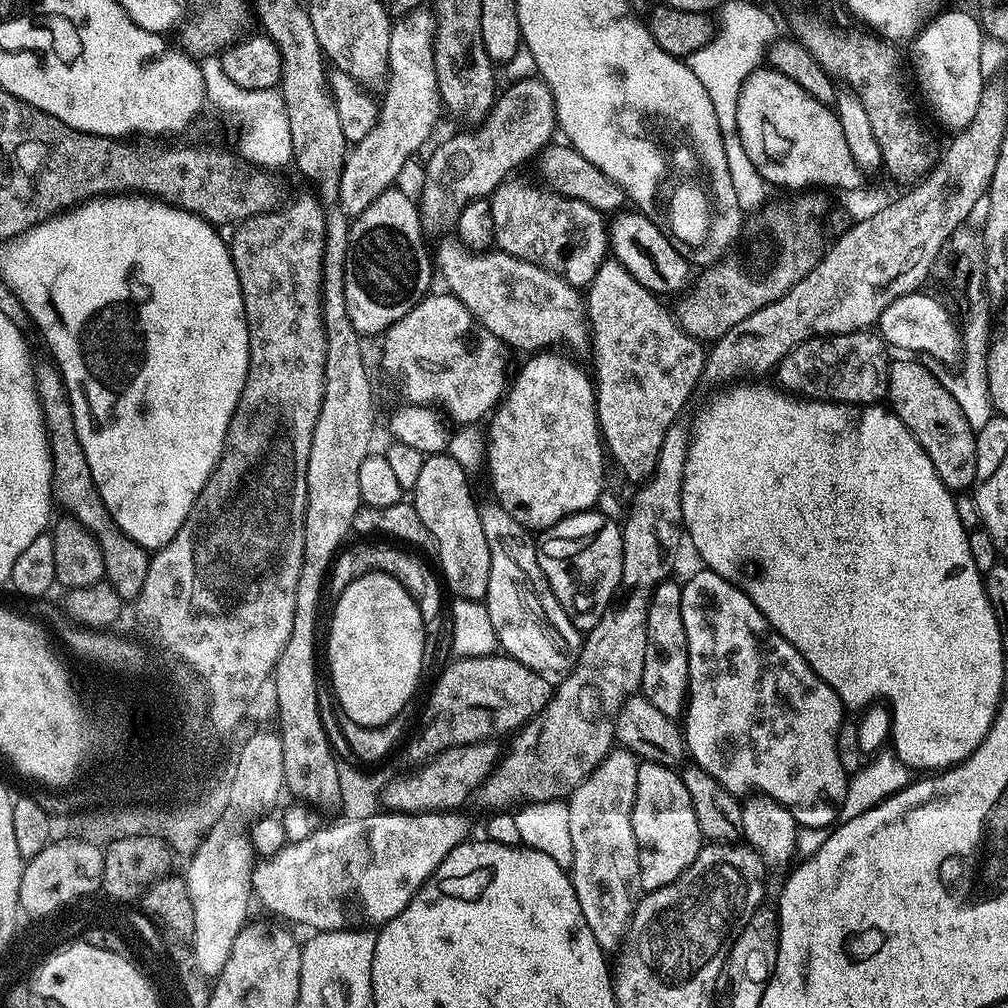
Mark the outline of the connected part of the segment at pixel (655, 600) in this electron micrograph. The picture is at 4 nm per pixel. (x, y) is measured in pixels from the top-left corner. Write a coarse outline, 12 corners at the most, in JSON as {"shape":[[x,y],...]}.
{"shape":[[681,585],[652,592],[640,692],[676,718],[688,699]]}

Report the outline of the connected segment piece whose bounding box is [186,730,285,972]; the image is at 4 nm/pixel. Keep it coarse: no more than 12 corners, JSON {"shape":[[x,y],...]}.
{"shape":[[282,742],[242,744],[230,806],[187,861],[190,947],[222,970],[253,899],[250,829],[285,791]]}

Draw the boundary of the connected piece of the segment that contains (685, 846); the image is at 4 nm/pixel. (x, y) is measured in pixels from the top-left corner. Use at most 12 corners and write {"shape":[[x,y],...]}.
{"shape":[[640,764],[640,887],[674,882],[702,847],[675,767]]}

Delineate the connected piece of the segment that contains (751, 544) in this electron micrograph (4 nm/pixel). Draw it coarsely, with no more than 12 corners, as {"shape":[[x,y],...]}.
{"shape":[[740,384],[682,514],[907,768],[1006,646],[936,472],[876,488],[844,404]]}

